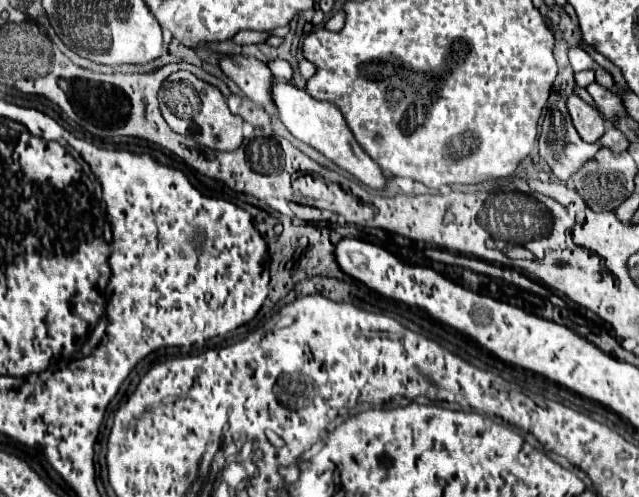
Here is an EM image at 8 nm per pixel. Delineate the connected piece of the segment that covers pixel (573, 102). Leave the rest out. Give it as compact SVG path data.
M573 94L567 100L567 108L569 108L569 114L573 118L573 124L579 132L579 136L585 142L597 142L603 136L605 120L601 118L601 114L591 104L587 104L583 98Z

